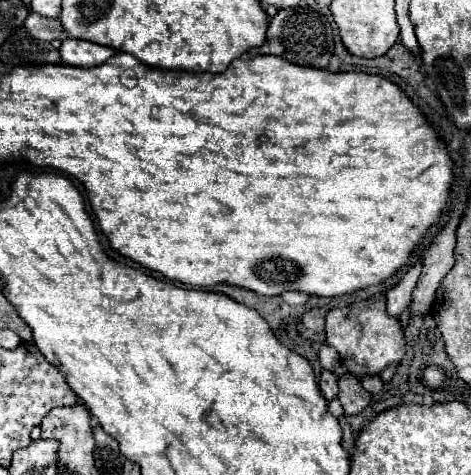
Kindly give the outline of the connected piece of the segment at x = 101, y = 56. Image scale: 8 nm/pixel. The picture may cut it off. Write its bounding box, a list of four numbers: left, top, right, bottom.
[60,39,116,67]

